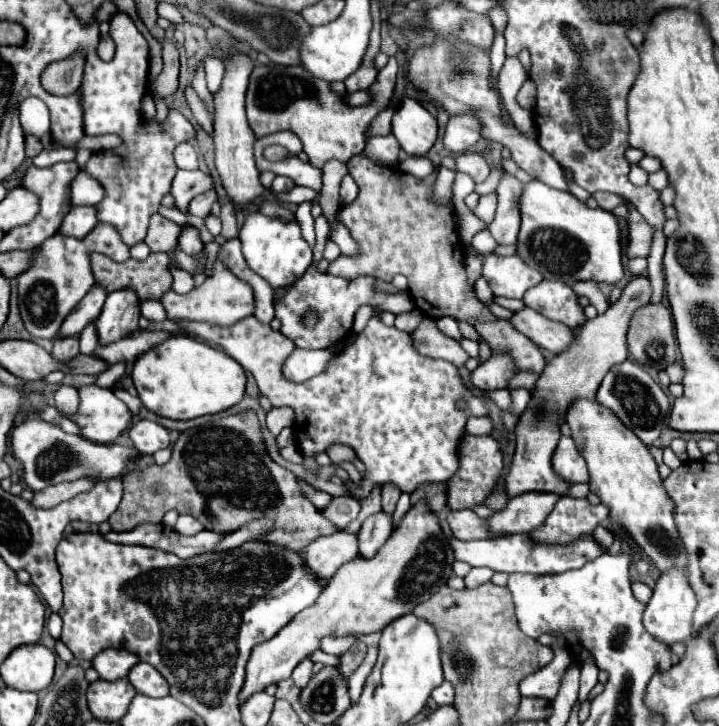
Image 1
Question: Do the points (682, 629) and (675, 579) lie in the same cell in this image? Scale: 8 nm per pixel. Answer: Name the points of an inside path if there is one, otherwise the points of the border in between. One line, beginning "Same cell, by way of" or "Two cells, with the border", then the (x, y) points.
Same cell, by way of (679, 604)

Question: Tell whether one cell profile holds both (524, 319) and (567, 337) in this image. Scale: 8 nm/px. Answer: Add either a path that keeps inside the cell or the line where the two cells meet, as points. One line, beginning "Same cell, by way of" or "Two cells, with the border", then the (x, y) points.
Same cell, by way of (546, 325)

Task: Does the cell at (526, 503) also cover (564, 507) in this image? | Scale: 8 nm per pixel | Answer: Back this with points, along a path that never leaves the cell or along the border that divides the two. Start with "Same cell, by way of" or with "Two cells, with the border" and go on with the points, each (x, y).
Two cells, with the border (528, 533), (543, 525), (547, 516), (553, 511), (555, 502), (561, 497)

